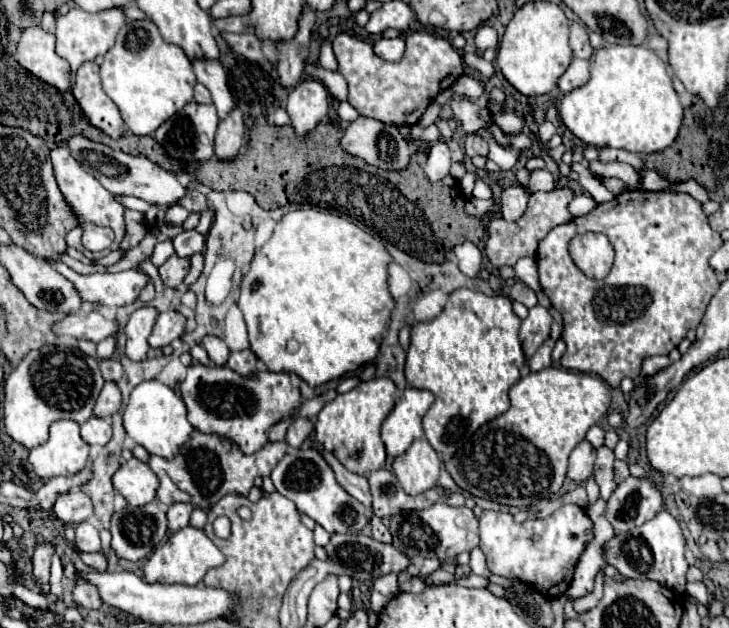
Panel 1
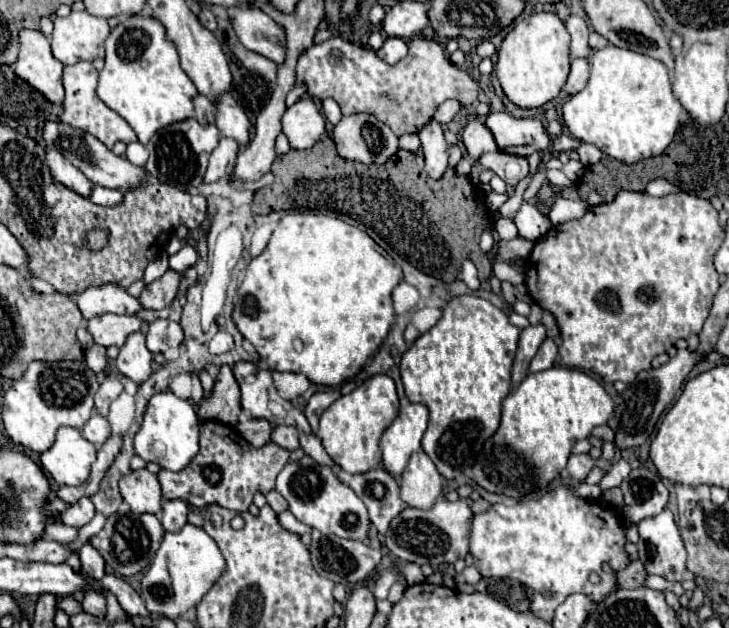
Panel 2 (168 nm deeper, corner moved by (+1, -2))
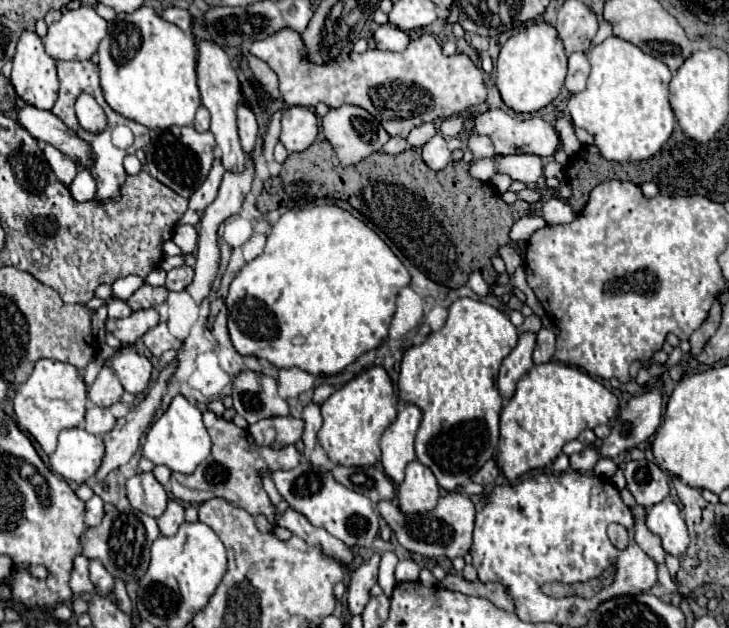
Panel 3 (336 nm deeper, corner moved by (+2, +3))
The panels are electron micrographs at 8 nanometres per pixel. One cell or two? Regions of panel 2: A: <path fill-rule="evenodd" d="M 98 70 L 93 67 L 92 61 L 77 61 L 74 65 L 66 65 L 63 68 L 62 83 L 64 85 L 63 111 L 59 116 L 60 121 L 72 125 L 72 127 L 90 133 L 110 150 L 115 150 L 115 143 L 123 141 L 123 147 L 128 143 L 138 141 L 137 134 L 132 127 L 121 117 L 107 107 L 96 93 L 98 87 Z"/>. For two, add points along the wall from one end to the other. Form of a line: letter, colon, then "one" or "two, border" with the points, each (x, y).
A: one

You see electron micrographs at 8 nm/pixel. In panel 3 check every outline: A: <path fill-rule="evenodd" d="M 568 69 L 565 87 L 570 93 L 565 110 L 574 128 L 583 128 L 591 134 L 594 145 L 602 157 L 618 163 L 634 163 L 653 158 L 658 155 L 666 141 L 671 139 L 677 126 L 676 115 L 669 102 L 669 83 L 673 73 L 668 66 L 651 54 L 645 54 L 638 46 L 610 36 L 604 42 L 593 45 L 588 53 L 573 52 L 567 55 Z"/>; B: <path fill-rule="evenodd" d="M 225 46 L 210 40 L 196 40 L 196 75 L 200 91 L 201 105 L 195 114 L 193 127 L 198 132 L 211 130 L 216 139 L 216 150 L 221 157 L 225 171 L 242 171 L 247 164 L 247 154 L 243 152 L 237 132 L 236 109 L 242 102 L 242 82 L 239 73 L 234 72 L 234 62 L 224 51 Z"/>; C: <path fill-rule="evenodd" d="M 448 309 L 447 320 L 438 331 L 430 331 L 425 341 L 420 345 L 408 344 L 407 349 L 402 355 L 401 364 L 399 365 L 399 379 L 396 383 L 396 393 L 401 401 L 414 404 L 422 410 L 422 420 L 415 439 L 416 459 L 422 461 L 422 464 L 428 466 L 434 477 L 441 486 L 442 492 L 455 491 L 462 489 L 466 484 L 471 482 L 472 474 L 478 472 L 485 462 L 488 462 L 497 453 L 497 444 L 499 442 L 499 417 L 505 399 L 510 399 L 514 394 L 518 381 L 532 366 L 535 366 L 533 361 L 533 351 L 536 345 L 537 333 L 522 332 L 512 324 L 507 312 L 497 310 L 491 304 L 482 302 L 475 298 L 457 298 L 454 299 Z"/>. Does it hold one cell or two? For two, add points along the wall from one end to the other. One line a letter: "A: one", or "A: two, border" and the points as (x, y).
A: two, border (586, 53), (585, 55), (590, 67), (586, 83), (580, 91), (570, 94)
B: two, border (201, 105), (209, 112), (209, 129)
C: two, border (519, 333), (514, 347), (501, 361), (496, 375), (497, 389), (504, 399)

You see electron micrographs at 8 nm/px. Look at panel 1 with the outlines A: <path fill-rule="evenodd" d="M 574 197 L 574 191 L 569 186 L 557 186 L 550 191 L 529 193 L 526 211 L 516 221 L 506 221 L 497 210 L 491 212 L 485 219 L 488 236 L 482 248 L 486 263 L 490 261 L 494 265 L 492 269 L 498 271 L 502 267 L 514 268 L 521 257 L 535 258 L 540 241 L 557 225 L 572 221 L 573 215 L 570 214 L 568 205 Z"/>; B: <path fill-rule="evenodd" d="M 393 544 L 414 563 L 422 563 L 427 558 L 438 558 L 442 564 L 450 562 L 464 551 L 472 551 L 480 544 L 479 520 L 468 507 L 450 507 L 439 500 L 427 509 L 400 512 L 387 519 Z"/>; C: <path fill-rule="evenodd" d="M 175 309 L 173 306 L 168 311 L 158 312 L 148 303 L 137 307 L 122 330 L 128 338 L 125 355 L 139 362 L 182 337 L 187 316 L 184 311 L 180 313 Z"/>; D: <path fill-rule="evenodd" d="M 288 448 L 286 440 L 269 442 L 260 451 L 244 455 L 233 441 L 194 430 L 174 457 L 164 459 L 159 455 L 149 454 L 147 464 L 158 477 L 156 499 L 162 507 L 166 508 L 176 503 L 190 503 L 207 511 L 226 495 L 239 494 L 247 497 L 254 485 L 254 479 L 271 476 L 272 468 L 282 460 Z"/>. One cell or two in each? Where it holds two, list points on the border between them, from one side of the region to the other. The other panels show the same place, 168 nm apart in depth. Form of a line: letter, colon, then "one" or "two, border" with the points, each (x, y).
A: one
B: one
C: two, border (159, 312), (155, 318), (151, 333), (147, 337), (148, 345), (152, 351)
D: one

